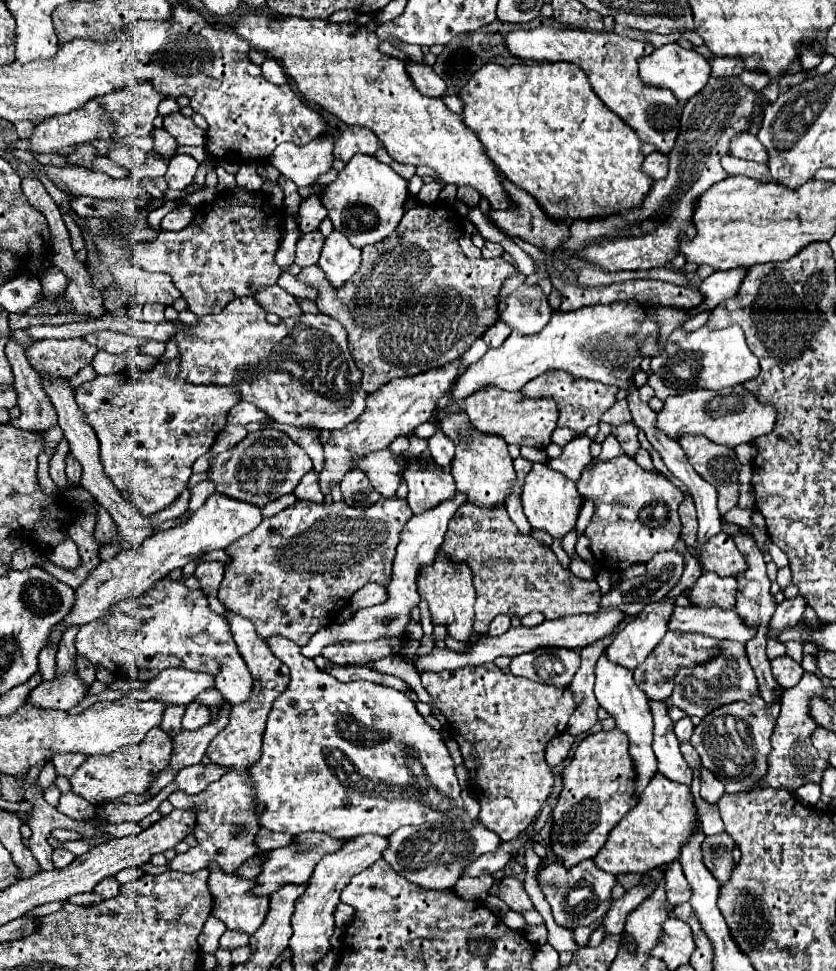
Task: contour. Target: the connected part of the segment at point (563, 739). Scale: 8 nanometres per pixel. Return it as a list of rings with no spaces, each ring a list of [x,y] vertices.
[[[561,732],[559,736],[555,736],[555,738],[547,744],[547,750],[545,750],[547,764],[549,764],[549,766],[561,764],[561,762],[567,758],[567,754],[569,754],[573,742],[575,742],[573,736],[567,734],[567,732]]]

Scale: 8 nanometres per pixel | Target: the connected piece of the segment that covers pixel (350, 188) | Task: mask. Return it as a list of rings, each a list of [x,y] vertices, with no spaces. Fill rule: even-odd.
[[[357,154],[347,166],[339,172],[339,176],[325,186],[321,194],[321,202],[325,204],[333,228],[349,238],[351,244],[363,248],[367,244],[381,242],[399,226],[403,218],[403,206],[409,200],[407,180],[393,172],[387,164],[379,162],[375,156]]]

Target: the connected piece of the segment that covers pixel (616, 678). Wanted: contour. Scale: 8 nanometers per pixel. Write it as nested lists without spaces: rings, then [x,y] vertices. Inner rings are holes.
[[[601,654],[601,658],[597,660],[595,676],[597,676],[595,696],[597,696],[599,706],[609,712],[609,716],[615,720],[617,728],[621,732],[625,732],[629,738],[629,754],[631,754],[633,766],[635,766],[635,796],[639,796],[647,788],[651,778],[657,774],[657,758],[651,748],[653,716],[649,712],[649,698],[645,696],[645,692],[641,692],[637,688],[635,680],[633,680],[633,672],[629,672],[627,668],[617,668],[617,664],[609,664],[609,660],[605,660],[605,654]]]

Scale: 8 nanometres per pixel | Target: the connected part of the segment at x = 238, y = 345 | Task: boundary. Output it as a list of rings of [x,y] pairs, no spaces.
[[[243,296],[231,300],[217,314],[201,316],[195,326],[177,330],[169,340],[179,346],[181,380],[189,384],[231,386],[239,392],[243,402],[255,404],[259,410],[273,416],[275,422],[291,426],[315,426],[331,432],[355,422],[365,410],[367,392],[361,388],[361,370],[351,358],[347,332],[329,316],[321,316],[321,328],[303,324],[303,318],[285,318],[281,324],[269,324],[265,320],[265,310],[251,296]]]

